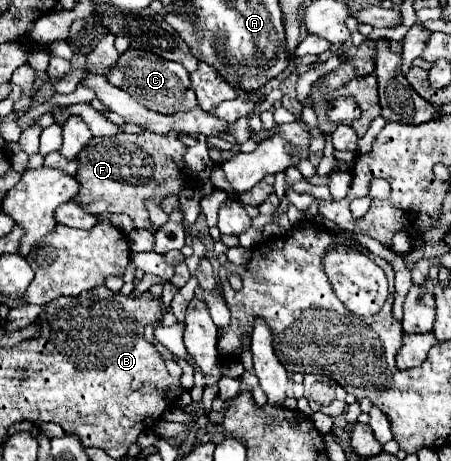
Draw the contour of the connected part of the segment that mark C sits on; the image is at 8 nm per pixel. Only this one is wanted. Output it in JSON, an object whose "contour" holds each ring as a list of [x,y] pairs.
{"contour":[[[134,48],[126,50],[120,56],[118,66],[110,72],[108,80],[110,80],[110,84],[120,86],[128,94],[134,94],[136,98],[142,100],[142,104],[146,104],[150,110],[156,110],[160,114],[188,112],[198,106],[196,98],[194,98],[194,90],[190,86],[188,72],[184,70],[184,66],[178,62],[168,62],[164,58],[160,60],[158,56],[144,52],[144,50],[134,50]]]}

